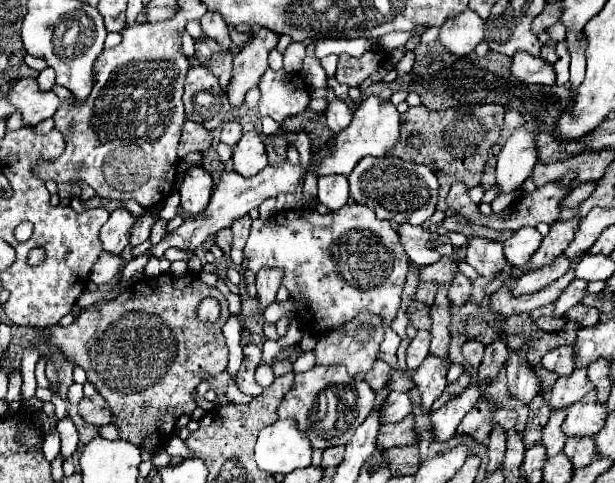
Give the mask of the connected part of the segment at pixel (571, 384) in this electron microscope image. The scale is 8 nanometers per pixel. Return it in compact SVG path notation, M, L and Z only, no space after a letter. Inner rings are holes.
M575 369L569 377L559 377L551 387L551 409L567 409L571 403L585 397L593 387L589 387L589 381L585 379L585 369Z

